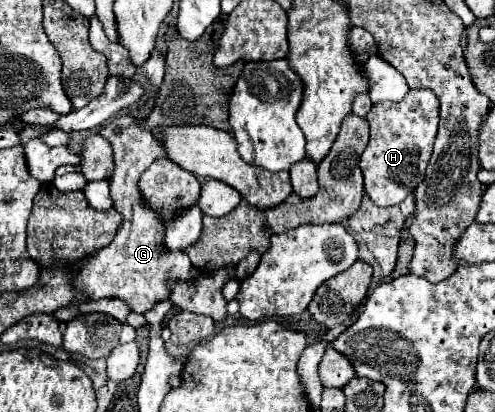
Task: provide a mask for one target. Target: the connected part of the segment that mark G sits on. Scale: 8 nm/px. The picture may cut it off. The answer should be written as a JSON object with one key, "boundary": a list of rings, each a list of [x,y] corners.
{"boundary":[[[131,115],[115,117],[101,129],[101,135],[113,145],[115,173],[111,177],[111,199],[115,209],[123,215],[123,223],[115,239],[81,267],[75,287],[77,291],[89,293],[93,299],[119,297],[127,301],[135,313],[147,313],[155,303],[169,299],[171,283],[195,283],[189,257],[183,251],[171,251],[165,247],[165,227],[155,211],[145,207],[137,187],[139,177],[151,167],[151,161],[167,157],[167,153],[163,151],[163,141],[151,131],[139,127]]]}

